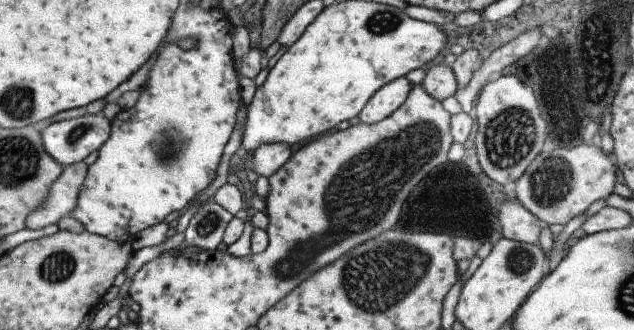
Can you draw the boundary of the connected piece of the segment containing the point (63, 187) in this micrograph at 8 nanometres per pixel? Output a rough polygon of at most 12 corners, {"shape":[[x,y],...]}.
{"shape":[[83,161],[62,166],[43,203],[25,218],[30,230],[73,212]]}

